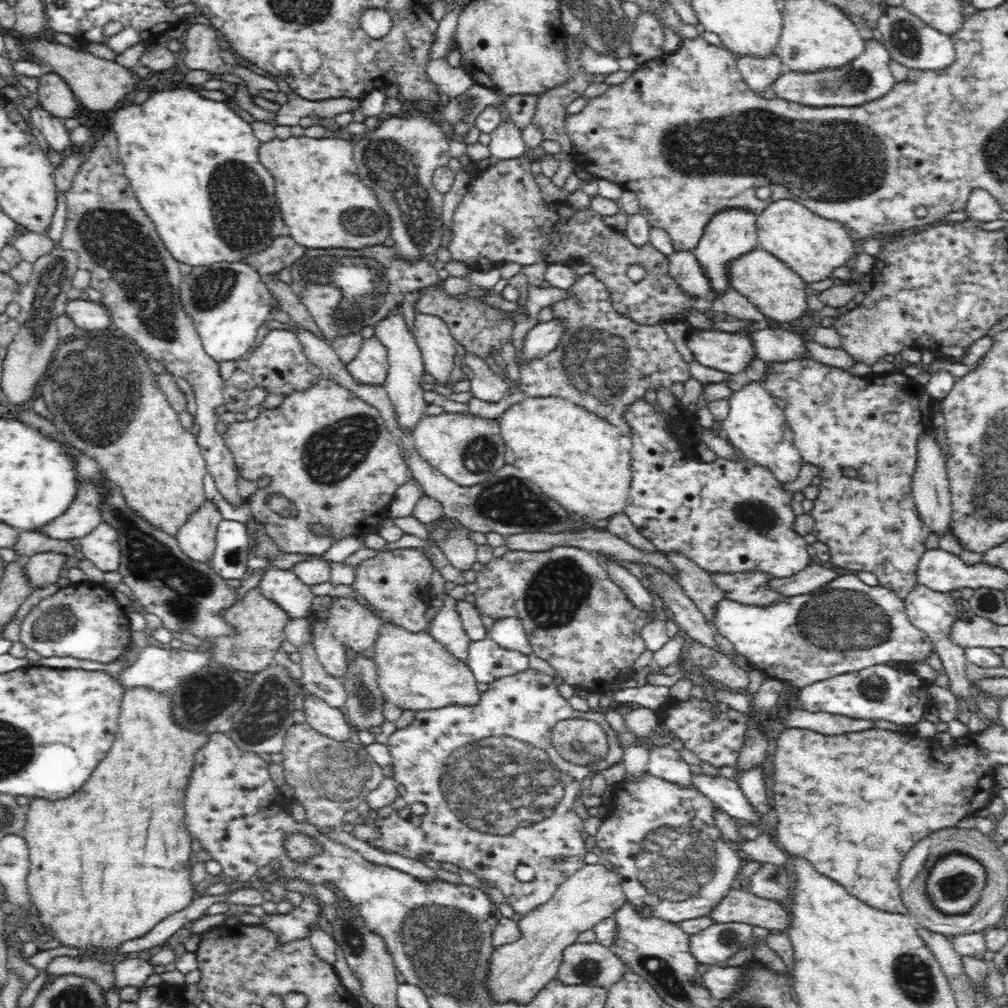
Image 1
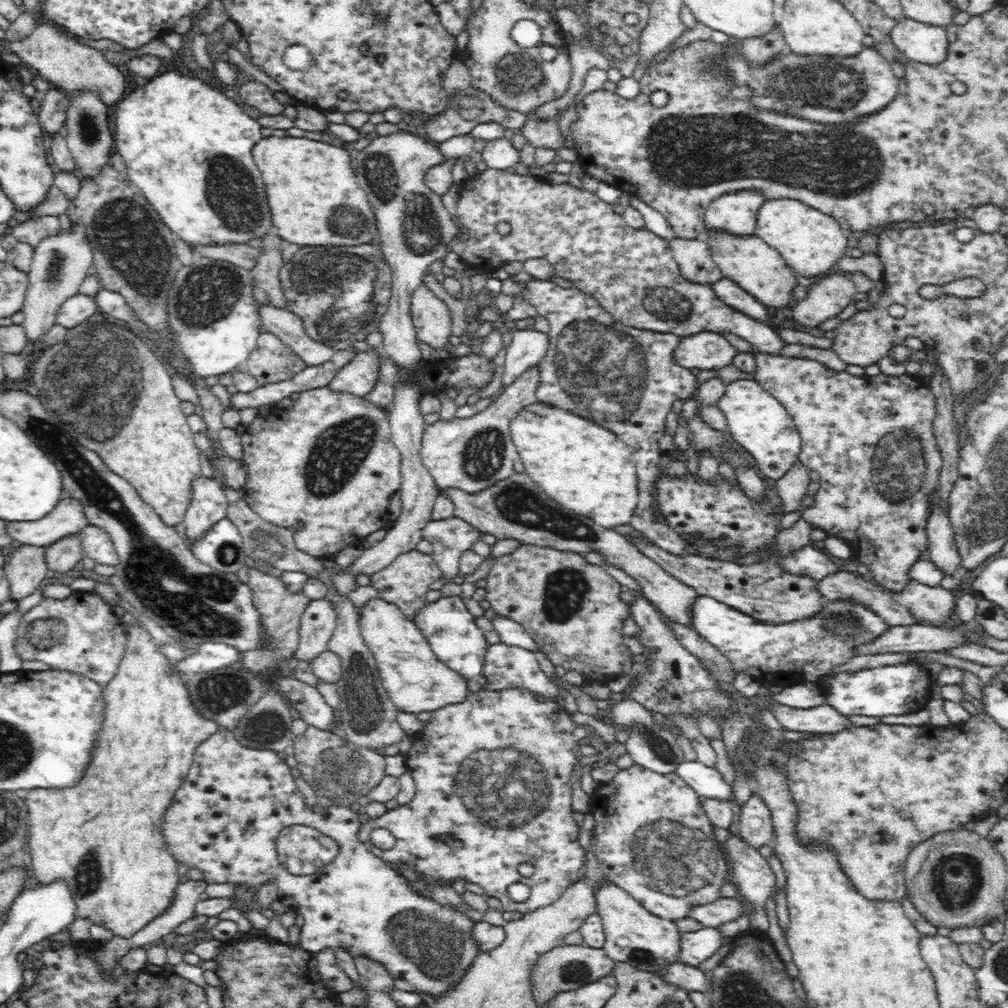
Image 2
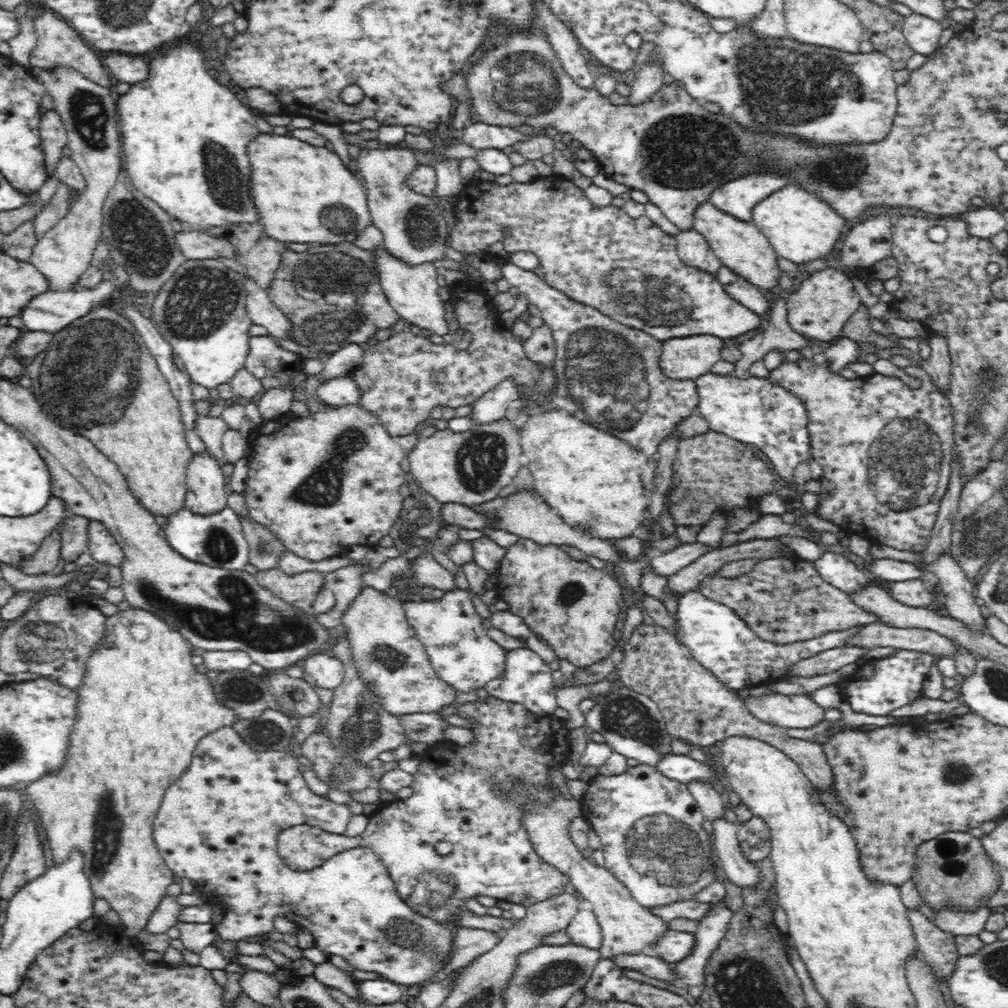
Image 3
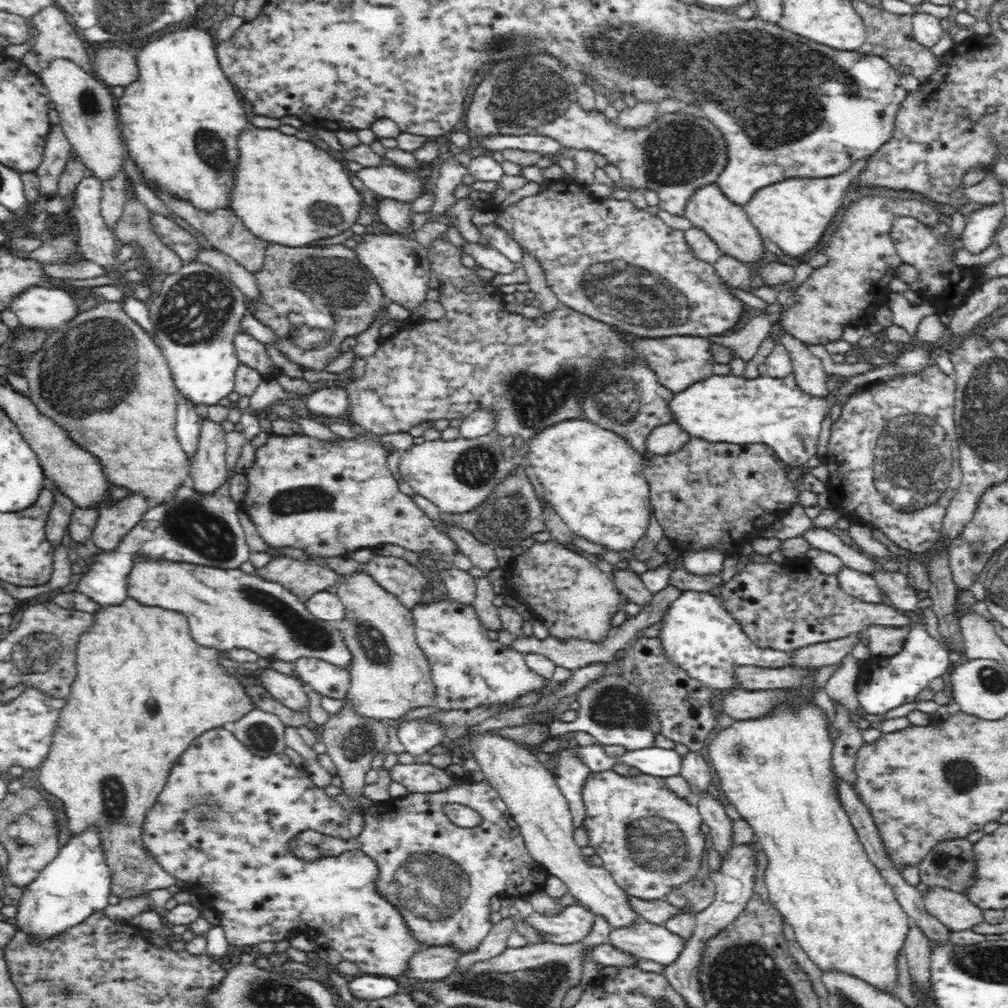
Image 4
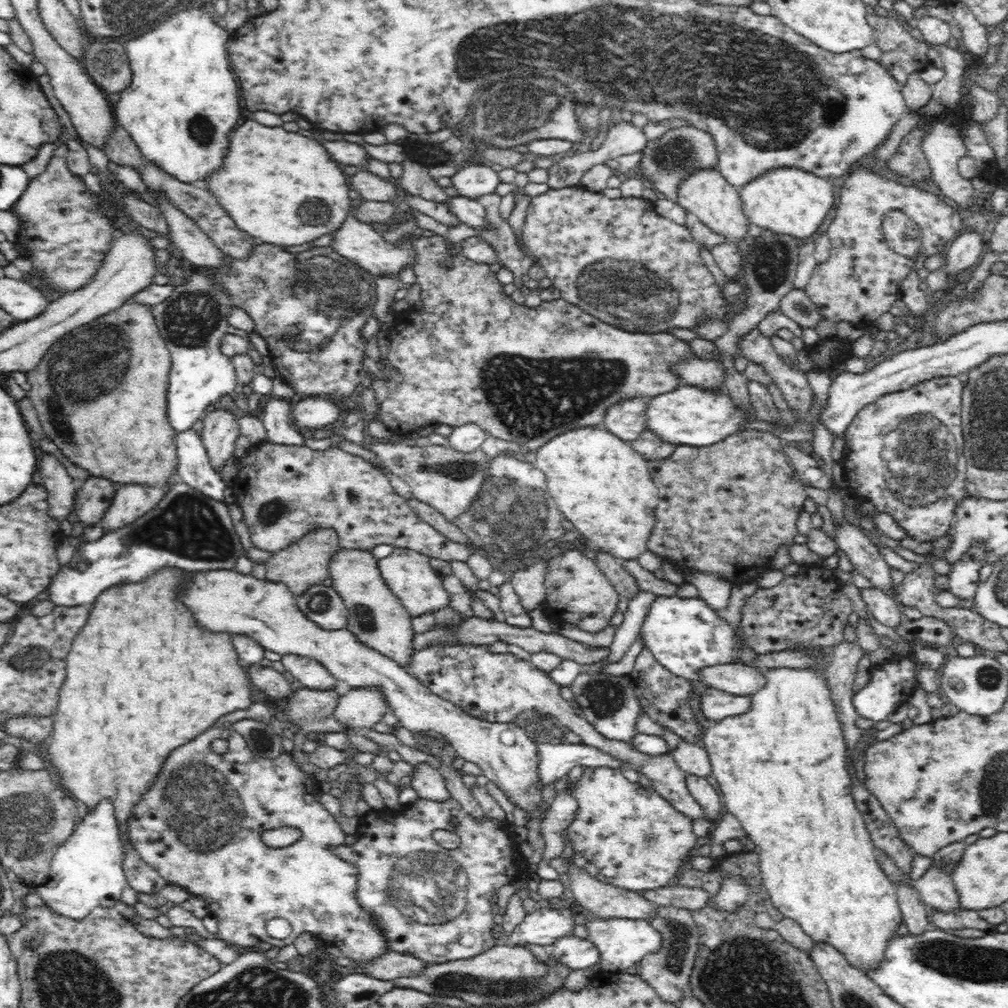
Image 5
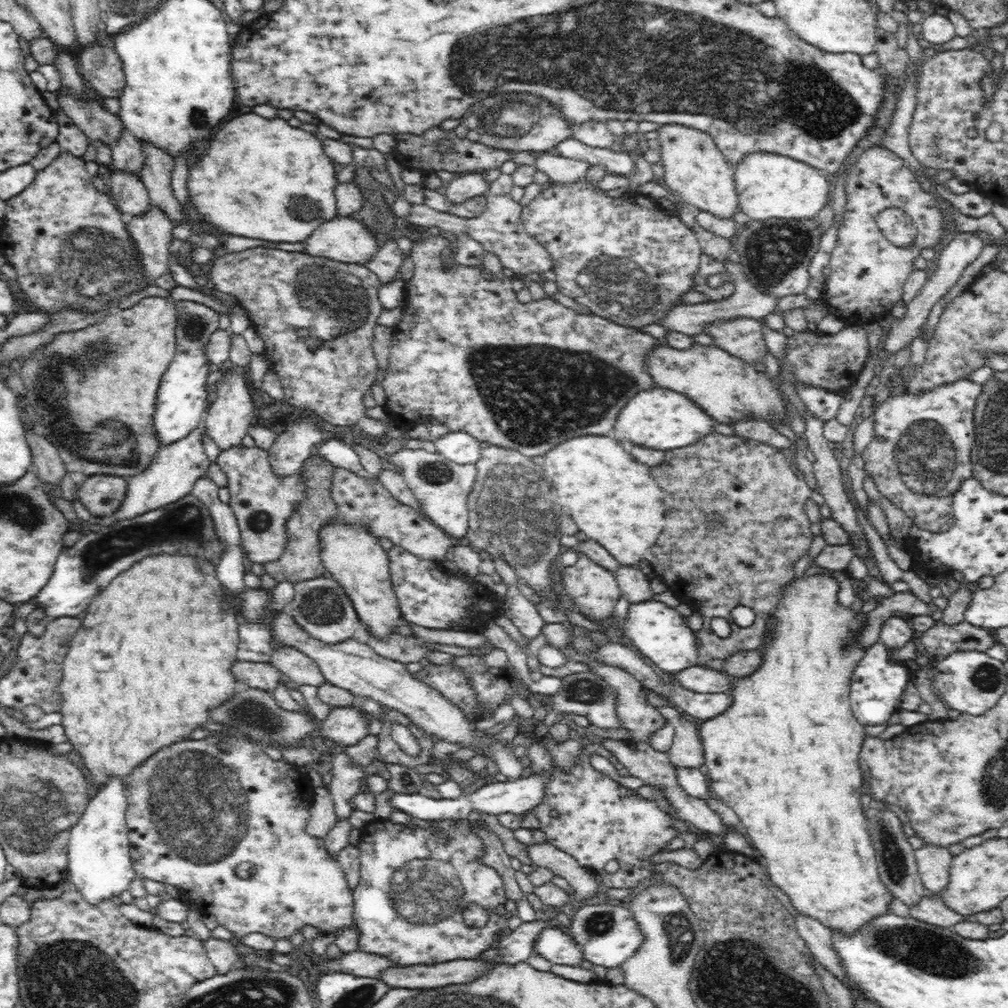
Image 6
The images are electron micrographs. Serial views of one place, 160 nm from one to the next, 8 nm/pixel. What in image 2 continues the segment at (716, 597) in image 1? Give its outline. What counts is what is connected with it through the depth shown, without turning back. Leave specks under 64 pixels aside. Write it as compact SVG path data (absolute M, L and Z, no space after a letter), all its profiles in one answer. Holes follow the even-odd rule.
M534 277L527 282L527 289L522 294L532 306L535 306L540 316L550 321L549 349L538 365L540 384L534 392L538 402L584 416L612 430L630 446L631 452L635 454L640 498L629 525L666 553L683 556L683 558L690 556L685 548L686 541L664 523L662 515L654 513L654 508L658 508L658 505L654 505L655 498L652 497L652 482L656 480L658 464L662 461L658 442L665 434L666 416L674 410L674 406L678 406L678 402L690 402L690 394L697 386L697 376L690 369L684 369L674 361L675 350L681 337L672 333L626 327L616 321L612 314L590 294L582 293L579 289L562 288L554 281L544 281Z

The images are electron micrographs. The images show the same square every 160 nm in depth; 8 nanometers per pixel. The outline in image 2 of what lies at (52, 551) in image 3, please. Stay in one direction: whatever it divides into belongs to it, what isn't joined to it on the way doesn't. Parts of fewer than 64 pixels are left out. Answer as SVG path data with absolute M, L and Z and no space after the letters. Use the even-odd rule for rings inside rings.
M26 546L16 549L3 570L9 583L11 601L20 602L34 594L48 578L44 563L44 547Z

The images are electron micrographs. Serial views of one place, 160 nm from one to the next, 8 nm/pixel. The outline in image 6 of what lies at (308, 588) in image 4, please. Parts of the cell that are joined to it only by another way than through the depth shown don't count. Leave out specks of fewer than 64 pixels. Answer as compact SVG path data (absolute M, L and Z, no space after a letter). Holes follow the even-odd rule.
M312 455L310 459L303 464L304 479L306 479L306 496L302 502L298 502L295 510L287 522L287 544L279 560L265 564L266 573L268 573L277 583L306 582L316 577L321 577L326 568L321 563L320 530L322 523L334 522L337 513L333 498L330 497L330 482L334 466L329 460L320 455Z

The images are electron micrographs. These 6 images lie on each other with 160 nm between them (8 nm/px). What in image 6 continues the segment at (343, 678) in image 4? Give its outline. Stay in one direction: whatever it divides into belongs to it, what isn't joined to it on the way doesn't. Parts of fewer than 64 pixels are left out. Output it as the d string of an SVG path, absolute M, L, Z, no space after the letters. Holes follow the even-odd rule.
M280 645L272 651L270 664L279 673L286 674L290 685L310 684L318 688L326 683L316 663L294 647Z

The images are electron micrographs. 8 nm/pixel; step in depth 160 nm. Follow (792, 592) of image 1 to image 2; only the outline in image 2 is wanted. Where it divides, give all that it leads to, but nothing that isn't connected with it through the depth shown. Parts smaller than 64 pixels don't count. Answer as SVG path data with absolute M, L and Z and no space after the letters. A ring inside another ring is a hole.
M838 572L815 579L815 588L826 600L858 601L880 615L889 626L916 624L916 619L902 607L892 593L869 578L850 572Z

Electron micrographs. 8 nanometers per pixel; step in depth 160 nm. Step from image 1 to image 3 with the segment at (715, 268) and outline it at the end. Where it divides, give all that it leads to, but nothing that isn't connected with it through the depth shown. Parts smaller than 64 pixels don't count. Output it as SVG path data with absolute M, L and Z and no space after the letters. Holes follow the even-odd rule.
M761 172L721 185L708 199L712 205L740 221L752 222L751 212L759 202L789 185L785 176Z

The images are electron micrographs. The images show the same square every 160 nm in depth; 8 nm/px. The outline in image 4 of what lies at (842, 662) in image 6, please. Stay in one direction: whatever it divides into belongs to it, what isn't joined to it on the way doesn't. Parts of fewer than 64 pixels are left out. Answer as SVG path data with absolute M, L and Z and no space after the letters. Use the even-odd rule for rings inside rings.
M804 706L796 714L792 708L788 710L778 710L774 716L760 717L758 719L740 719L730 727L725 728L716 734L716 737L707 744L710 754L710 762L720 778L720 786L724 790L724 796L728 802L738 809L743 820L754 830L755 838L761 849L767 856L767 869L765 870L765 885L769 893L771 905L778 910L785 922L792 926L795 939L802 950L806 952L810 960L822 971L838 970L840 973L854 975L856 978L864 979L870 985L874 985L884 993L895 993L894 988L898 982L898 969L896 969L898 956L903 949L906 935L910 930L909 918L905 910L897 901L894 889L882 876L880 869L870 860L868 853L858 835L856 829L850 823L849 815L839 803L837 790L834 790L834 770L831 761L832 742L828 738L828 720L820 712L818 706Z

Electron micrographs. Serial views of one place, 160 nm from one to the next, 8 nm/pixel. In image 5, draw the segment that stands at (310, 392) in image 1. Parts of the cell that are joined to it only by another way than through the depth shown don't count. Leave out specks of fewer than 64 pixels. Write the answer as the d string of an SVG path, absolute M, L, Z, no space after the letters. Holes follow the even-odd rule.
M266 440L256 452L236 461L240 466L237 476L240 486L234 487L234 501L242 508L244 522L255 548L278 553L310 534L310 531L329 528L337 532L339 548L342 549L372 552L376 546L387 544L449 562L466 562L472 554L465 544L453 542L420 519L410 508L408 499L394 491L381 469L360 456L337 447L312 450L304 444L276 444Z

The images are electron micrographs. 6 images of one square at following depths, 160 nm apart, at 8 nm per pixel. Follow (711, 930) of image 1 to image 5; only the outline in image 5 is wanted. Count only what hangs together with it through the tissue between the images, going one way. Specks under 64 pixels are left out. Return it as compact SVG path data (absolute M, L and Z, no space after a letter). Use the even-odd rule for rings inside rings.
M626 917L591 918L585 922L589 930L589 939L599 950L604 971L618 974L630 966L639 963L647 954L655 953L661 947L663 938L648 921L627 919Z

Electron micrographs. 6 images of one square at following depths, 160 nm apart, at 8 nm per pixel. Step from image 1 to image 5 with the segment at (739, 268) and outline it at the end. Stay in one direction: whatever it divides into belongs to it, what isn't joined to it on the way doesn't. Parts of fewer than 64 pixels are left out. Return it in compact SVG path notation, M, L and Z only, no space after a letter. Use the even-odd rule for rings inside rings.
M698 169L690 178L680 184L678 203L687 213L694 214L698 220L714 233L722 235L726 242L742 242L748 236L748 217L744 214L739 189L731 186L717 169Z

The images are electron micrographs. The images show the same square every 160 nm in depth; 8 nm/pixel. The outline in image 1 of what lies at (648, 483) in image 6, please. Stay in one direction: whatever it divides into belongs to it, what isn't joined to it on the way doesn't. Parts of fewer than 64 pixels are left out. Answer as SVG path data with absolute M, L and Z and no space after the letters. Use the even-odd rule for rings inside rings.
M526 396L522 402L514 403L510 405L508 409L502 412L501 416L497 418L499 422L499 428L503 441L506 445L510 446L510 450L516 455L513 465L516 468L520 468L524 472L524 476L528 478L548 495L552 500L555 500L560 504L562 508L567 511L572 510L572 512L577 512L582 516L586 516L592 520L602 520L612 518L614 514L618 512L624 513L624 508L626 508L626 502L628 502L630 482L632 482L631 473L631 438L630 436L624 435L617 426L614 426L610 422L603 420L594 414L593 412L588 412L583 406L578 406L569 400L566 400L562 396Z

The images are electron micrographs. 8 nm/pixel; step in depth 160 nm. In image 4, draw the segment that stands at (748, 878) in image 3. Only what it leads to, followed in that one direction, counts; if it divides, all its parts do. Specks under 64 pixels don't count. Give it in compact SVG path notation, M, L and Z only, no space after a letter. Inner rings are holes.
M710 793L702 795L702 798L694 800L702 820L710 828L711 844L716 852L724 858L729 848L734 846L733 820L727 815L723 803L714 799Z

